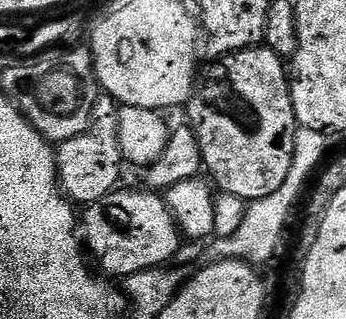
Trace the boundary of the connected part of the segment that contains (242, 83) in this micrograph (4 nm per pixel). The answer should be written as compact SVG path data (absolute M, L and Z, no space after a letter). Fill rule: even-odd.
M251 47L251 48L248 48L248 49L239 49L239 50L238 50L238 52L237 52L237 53L228 53L228 54L226 54L226 56L225 56L225 57L223 57L223 58L221 58L221 60L219 60L219 61L218 61L218 62L217 62L217 63L210 63L210 64L214 64L214 65L210 65L210 66L208 66L208 67L207 67L207 69L206 69L206 78L204 78L204 79L203 79L203 81L202 81L202 78L201 78L201 81L200 81L200 84L199 84L199 85L198 85L198 86L197 86L197 88L195 88L195 91L194 91L194 95L193 95L193 97L191 97L191 98L190 98L190 100L189 100L189 102L188 102L188 104L187 104L187 105L186 105L186 106L185 106L185 109L184 109L184 112L186 112L186 113L187 113L187 115L188 115L188 116L190 116L190 121L188 121L188 128L190 128L190 130L191 130L191 131L192 131L192 132L194 132L194 134L195 134L195 135L198 135L198 134L201 134L201 129L202 129L202 128L204 128L204 127L205 127L205 125L206 125L206 117L205 117L205 115L204 115L204 114L202 114L202 105L206 105L206 109L207 109L207 111L208 111L208 112L210 112L210 113L218 113L218 112L219 112L219 113L218 113L218 117L214 117L214 118L212 118L212 119L211 119L211 121L210 121L210 122L208 122L208 123L207 123L207 125L206 125L206 141L207 141L207 142L206 142L206 141L205 141L205 145L204 145L204 153L205 153L205 156L206 156L206 157L207 157L207 158L208 158L208 161L209 161L209 164L210 164L210 161L211 161L211 163L212 163L212 164L214 164L214 165L218 165L218 173L219 173L219 175L220 175L220 176L222 176L222 178L220 178L220 179L219 179L219 181L218 181L218 185L219 185L219 186L218 186L218 187L217 187L217 188L218 188L218 189L219 189L219 190L221 190L221 192L224 192L224 193L231 193L231 194L232 194L232 195L236 195L236 196L237 196L237 197L239 197L239 199L241 199L241 200L242 200L242 201L244 201L244 202L247 202L247 203L249 203L249 202L252 202L252 201L256 201L256 200L258 200L258 198L259 198L259 197L267 197L267 196L268 196L268 195L272 195L272 191L276 191L276 190L277 190L277 189L278 189L278 188L280 188L280 187L281 187L281 186L282 186L282 185L283 185L283 184L284 184L284 179L288 179L288 171L292 171L292 170L293 170L293 169L294 169L294 148L295 148L295 147L296 147L296 135L297 135L297 134L298 134L298 131L299 131L299 128L300 128L300 126L299 126L299 124L298 124L298 120L297 120L297 119L296 119L296 115L295 115L295 114L294 114L294 108L293 108L293 107L292 107L292 95L291 95L291 94L290 94L290 90L291 90L291 88L292 88L292 81L291 81L291 78L290 78L290 77L289 77L289 76L288 76L288 65L287 65L287 62L286 62L286 61L285 61L285 60L283 60L283 58L281 58L281 57L279 57L279 56L278 56L278 53L277 53L277 52L276 52L276 51L272 51L272 50L271 50L271 49L268 49L268 48L265 48L265 47ZM258 177L271 177L271 181L266 181L266 182L262 182L262 181L258 181Z

